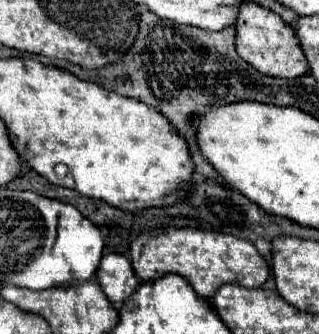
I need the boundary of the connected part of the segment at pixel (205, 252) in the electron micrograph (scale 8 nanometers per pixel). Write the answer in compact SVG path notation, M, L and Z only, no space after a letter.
M168 228L168 232L160 230L142 230L138 238L130 244L130 260L134 274L140 280L154 280L162 274L180 274L184 276L196 294L202 298L210 298L218 286L230 282L244 288L258 288L268 278L268 264L258 254L252 242L200 228Z

